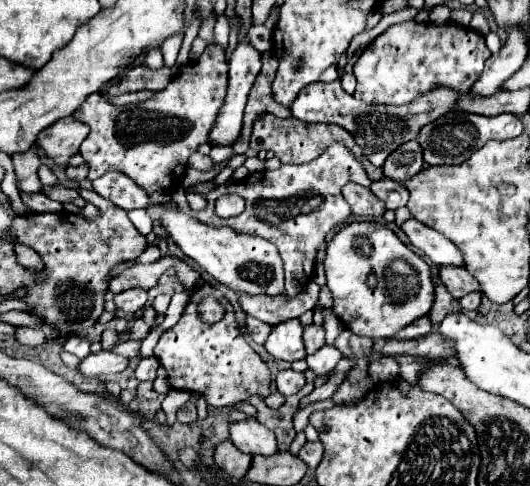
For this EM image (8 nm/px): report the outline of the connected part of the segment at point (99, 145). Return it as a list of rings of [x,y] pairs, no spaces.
[[[213,40],[197,62],[183,66],[165,90],[145,102],[113,106],[101,94],[91,94],[73,114],[91,128],[79,150],[89,164],[87,178],[95,180],[103,172],[117,170],[135,180],[147,194],[173,190],[187,168],[187,158],[199,144],[211,144],[209,132],[227,96],[227,68],[225,46]]]

